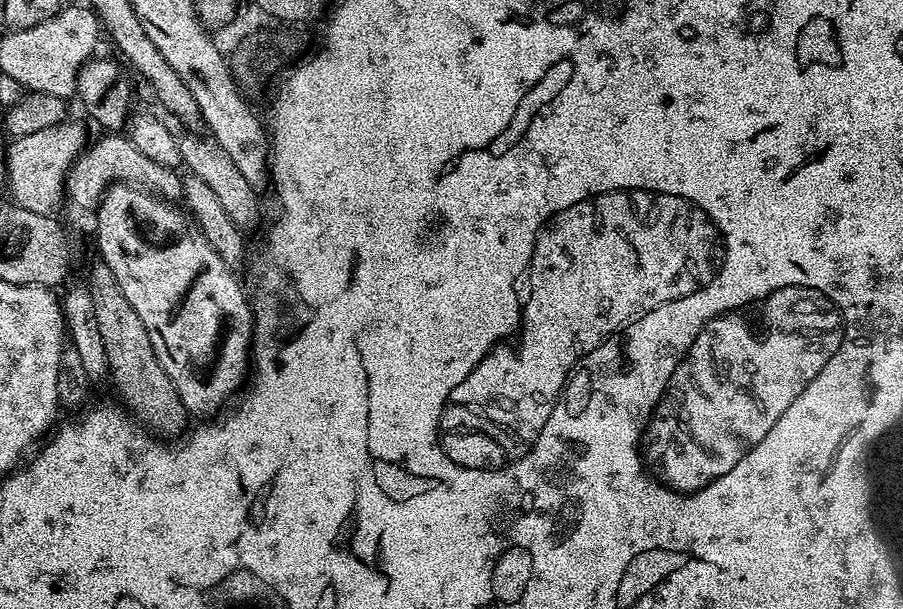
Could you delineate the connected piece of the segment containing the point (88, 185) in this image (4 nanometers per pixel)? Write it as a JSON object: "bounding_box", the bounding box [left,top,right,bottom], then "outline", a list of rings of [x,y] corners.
{"bounding_box":[66,134,183,214],"outline":[[[104,134],[101,136],[101,140],[93,139],[89,143],[88,147],[81,152],[80,157],[72,163],[72,168],[68,172],[66,196],[69,201],[72,199],[74,207],[81,208],[88,214],[95,213],[100,207],[100,199],[107,194],[109,188],[121,182],[135,184],[137,188],[155,193],[161,198],[183,197],[182,179],[173,169],[162,166],[146,154],[142,154],[142,150],[138,150],[138,146],[134,146],[134,142],[129,140],[127,135]]]}

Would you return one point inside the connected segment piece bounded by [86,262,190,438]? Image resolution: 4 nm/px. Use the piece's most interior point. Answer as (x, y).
(150, 397)

